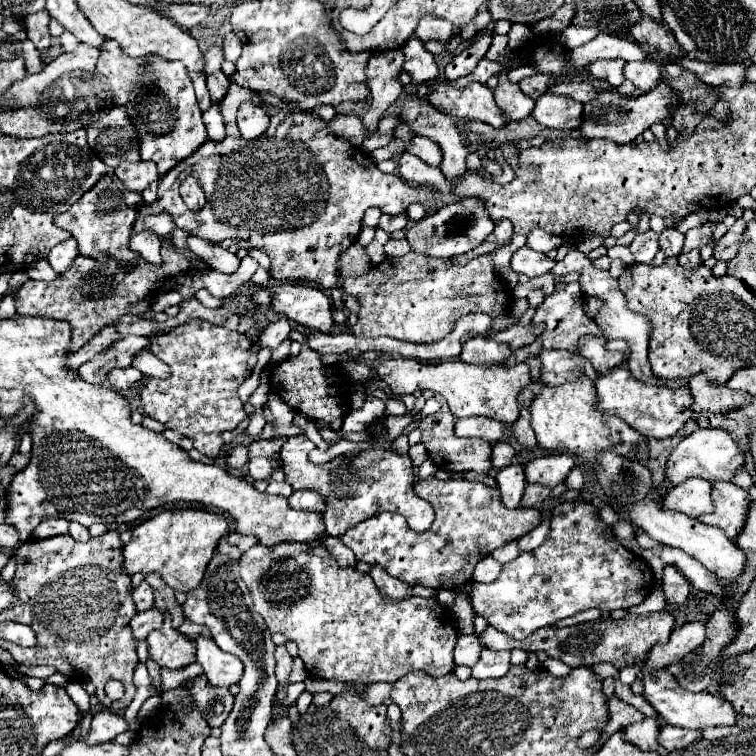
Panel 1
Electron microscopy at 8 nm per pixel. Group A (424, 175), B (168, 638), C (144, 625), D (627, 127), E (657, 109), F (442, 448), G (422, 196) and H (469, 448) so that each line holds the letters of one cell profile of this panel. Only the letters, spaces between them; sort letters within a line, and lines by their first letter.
A
B
C
D E
F H
G

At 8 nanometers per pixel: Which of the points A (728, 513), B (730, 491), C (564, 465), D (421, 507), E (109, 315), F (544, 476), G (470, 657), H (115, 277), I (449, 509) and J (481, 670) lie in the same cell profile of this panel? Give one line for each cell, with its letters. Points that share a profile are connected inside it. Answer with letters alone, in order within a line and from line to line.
A B
C F
D
E H
G
I
J

